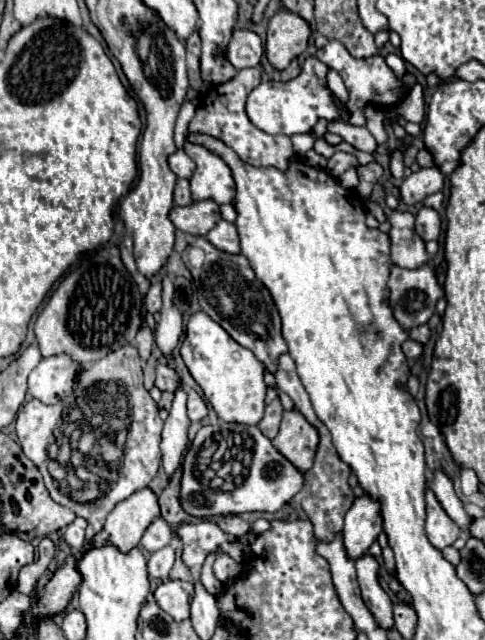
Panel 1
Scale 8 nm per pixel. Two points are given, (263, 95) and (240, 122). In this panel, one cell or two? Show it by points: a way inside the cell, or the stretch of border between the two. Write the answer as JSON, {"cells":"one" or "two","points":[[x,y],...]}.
{"cells":"two","points":[[263,81],[250,92],[246,102],[246,112],[252,124],[260,128],[260,130],[268,134],[291,137]]}

